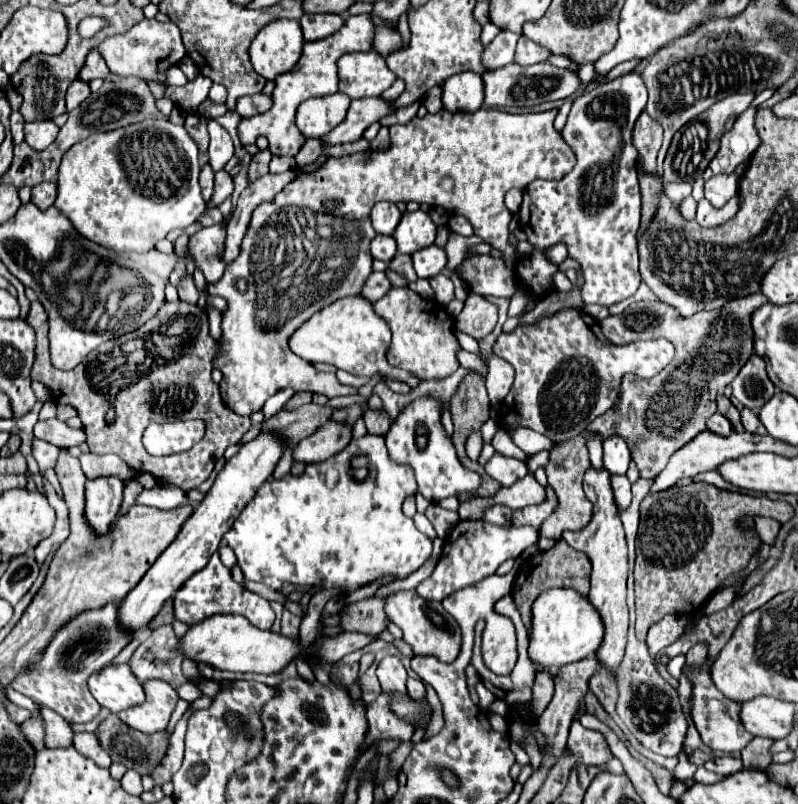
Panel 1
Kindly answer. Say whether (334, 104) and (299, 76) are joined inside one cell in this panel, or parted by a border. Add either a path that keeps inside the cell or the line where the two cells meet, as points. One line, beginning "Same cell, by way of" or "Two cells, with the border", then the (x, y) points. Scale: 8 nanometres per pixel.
Two cells, with the border (306, 138), (298, 130), (296, 124), (296, 112), (299, 105), (307, 99), (318, 96), (326, 97), (338, 92)

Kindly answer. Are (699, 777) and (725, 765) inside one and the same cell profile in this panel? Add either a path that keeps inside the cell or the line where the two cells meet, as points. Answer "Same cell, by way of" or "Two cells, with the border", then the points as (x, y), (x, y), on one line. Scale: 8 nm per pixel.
Two cells, with the border (703, 766), (705, 767), (705, 769), (707, 769), (707, 771), (715, 772), (716, 774), (726, 776)

